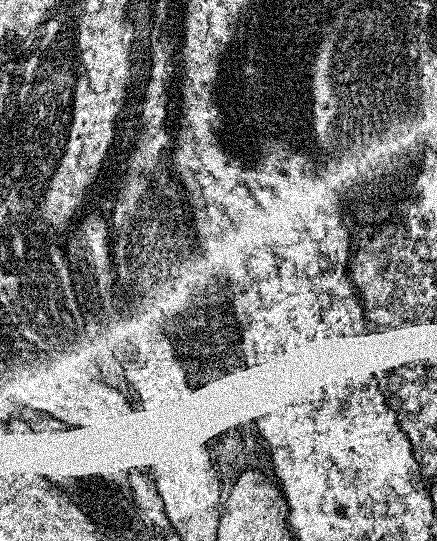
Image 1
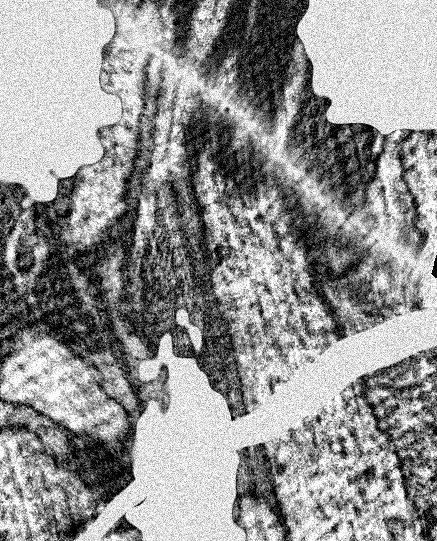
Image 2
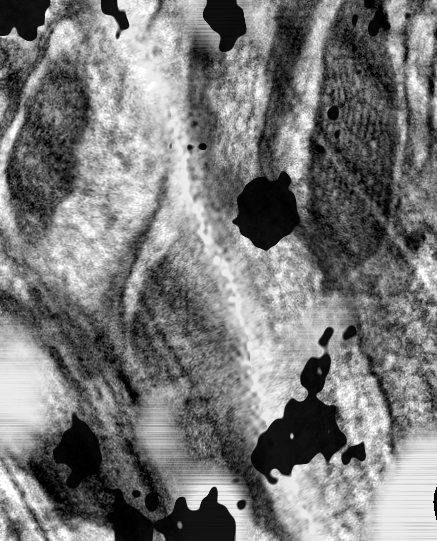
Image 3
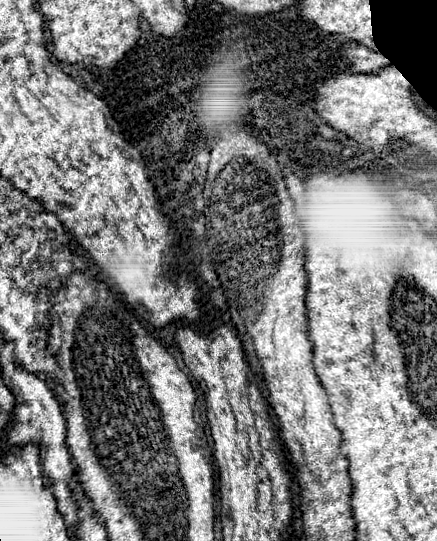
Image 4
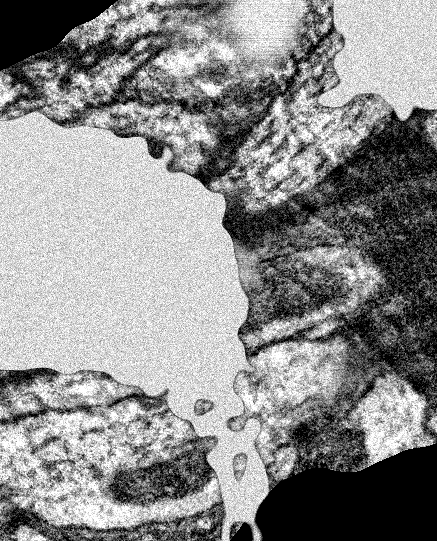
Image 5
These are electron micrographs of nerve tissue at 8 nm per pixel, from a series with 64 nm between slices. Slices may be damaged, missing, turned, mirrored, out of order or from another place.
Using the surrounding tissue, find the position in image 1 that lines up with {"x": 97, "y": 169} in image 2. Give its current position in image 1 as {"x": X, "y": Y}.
{"x": 82, "y": 156}

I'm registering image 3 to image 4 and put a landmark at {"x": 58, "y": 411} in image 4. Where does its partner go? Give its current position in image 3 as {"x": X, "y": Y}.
{"x": 411, "y": 182}

